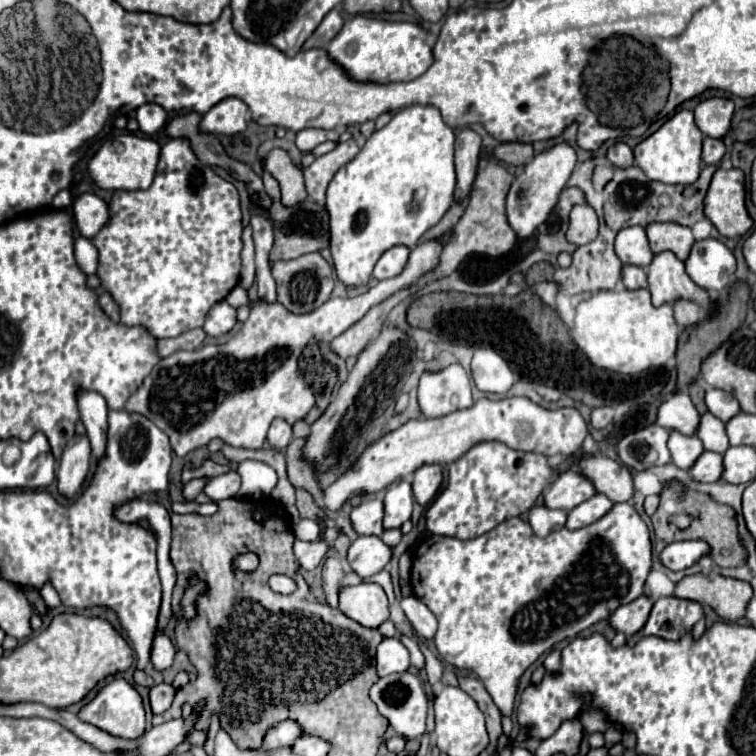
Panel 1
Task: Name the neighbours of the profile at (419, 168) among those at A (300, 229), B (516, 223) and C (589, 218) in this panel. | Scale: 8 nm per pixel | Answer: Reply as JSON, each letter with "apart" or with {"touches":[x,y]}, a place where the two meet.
{"A":{"touches":[329,225]},"B":"apart","C":"apart"}

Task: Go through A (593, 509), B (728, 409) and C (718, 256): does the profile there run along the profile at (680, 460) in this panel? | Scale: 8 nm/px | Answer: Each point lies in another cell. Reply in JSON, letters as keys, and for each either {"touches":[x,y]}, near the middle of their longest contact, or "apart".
{"A":"apart","B":"apart","C":"apart"}

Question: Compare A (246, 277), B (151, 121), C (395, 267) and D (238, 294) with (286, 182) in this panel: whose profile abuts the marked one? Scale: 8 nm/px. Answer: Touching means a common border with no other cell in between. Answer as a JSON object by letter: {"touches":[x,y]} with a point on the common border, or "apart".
{"A":"apart","B":"apart","C":"apart","D":"apart"}

